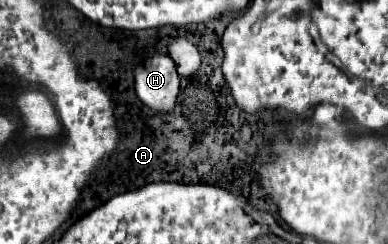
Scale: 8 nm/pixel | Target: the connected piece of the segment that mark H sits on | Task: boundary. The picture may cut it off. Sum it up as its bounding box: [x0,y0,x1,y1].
[135,54,179,112]

